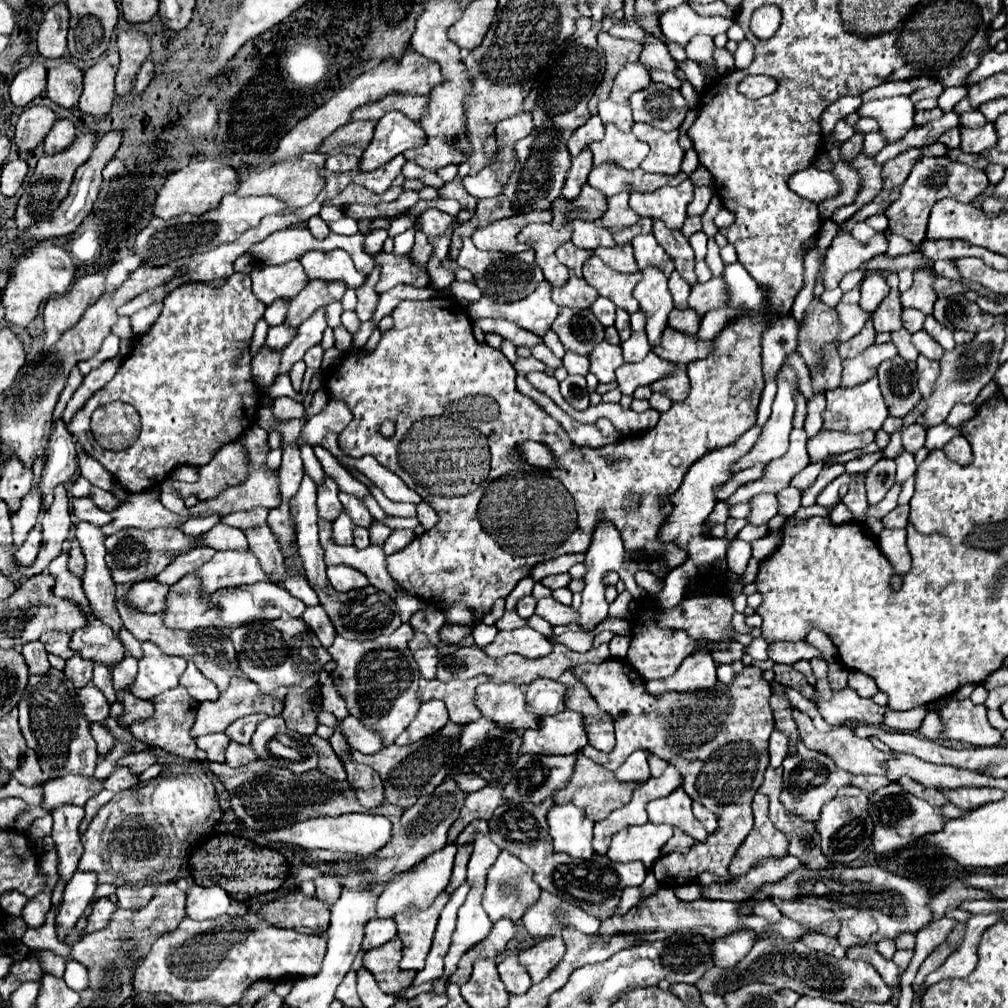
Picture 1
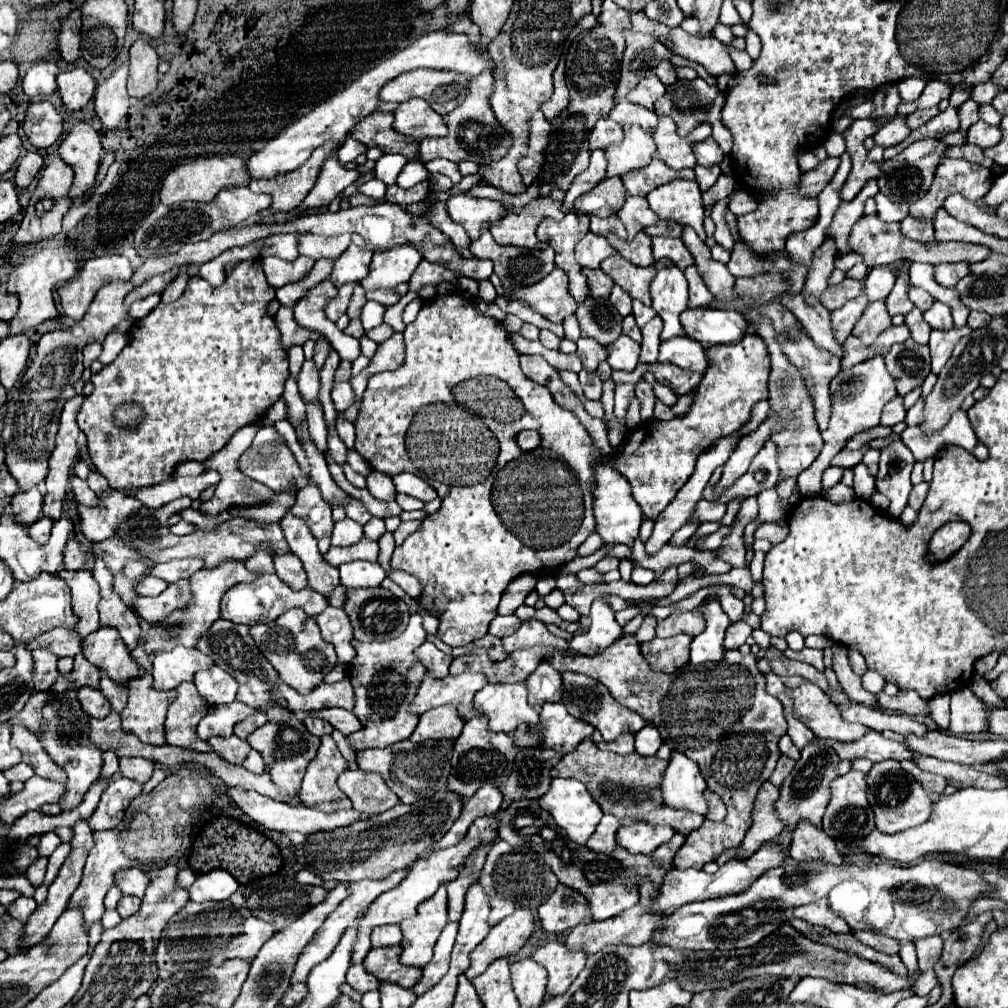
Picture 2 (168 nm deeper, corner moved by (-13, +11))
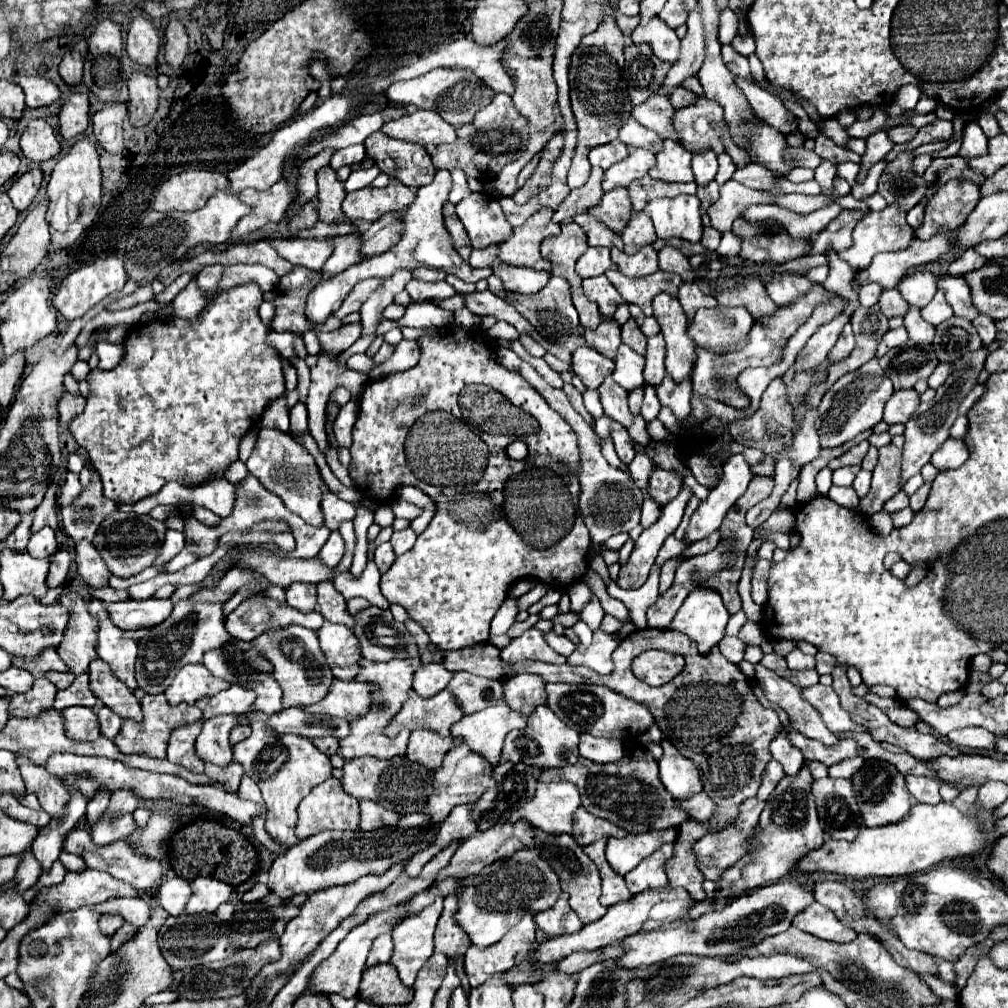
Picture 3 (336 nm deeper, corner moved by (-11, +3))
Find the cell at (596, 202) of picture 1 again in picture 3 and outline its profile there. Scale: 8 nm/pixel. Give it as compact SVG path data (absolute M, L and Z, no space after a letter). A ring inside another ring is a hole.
M620 187L620 189L612 189L612 191L604 193L600 199L600 205L588 209L588 213L598 217L612 231L620 233L626 227L630 213L632 213L628 191L624 187Z

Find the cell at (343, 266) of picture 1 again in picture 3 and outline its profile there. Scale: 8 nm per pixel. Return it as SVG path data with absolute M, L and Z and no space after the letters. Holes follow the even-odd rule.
M270 239L270 243L286 261L312 271L318 271L332 255L332 245L324 239Z

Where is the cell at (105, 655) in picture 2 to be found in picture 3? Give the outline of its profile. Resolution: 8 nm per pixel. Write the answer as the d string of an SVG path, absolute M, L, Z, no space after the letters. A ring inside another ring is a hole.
M102 659L92 661L90 665L90 689L92 693L114 713L120 717L132 717L136 721L142 719L142 709L134 693L112 673L110 665Z

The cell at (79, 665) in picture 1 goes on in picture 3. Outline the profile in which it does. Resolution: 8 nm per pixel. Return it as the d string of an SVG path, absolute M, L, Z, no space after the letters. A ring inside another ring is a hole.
M82 673L80 677L74 679L74 683L70 687L60 689L56 693L56 701L54 701L56 709L62 711L72 705L84 705L84 707L96 705L96 697L94 697L94 693L90 693L90 685L88 685L88 673Z

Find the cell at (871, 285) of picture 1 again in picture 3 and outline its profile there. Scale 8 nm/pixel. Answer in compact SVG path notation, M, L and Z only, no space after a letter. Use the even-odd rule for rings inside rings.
M866 283L866 285L862 285L860 291L858 291L858 295L860 295L860 305L864 305L864 307L876 305L882 291L884 291L884 289L882 289L880 285L876 285L876 283Z

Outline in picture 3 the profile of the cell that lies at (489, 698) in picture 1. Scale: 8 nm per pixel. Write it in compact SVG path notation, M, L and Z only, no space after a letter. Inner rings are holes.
M500 701L478 713L464 715L456 725L452 725L452 735L462 737L474 753L484 755L492 765L498 765L506 735L512 729L524 727L526 717Z

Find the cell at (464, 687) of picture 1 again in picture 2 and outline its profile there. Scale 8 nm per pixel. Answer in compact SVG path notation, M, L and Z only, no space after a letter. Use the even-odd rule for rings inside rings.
M462 673L462 675L448 675L444 679L434 679L426 675L422 679L422 685L410 703L410 713L422 715L428 709L440 707L440 705L452 705L456 707L458 715L468 721L478 715L478 711L472 709L472 699L486 685L486 677L482 673Z

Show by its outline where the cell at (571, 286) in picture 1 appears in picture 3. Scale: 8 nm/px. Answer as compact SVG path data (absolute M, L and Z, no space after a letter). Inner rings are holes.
M598 275L598 277L584 279L582 285L584 285L586 297L598 303L600 313L602 313L604 317L612 317L614 311L616 311L616 307L622 303L622 297L620 297L620 293L610 285L610 281L608 281L604 275Z

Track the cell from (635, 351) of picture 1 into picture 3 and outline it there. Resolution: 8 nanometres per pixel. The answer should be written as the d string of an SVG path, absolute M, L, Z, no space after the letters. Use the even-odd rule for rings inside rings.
M654 335L648 339L646 347L646 367L644 367L644 379L648 385L658 385L666 375L664 369L664 339L662 335Z

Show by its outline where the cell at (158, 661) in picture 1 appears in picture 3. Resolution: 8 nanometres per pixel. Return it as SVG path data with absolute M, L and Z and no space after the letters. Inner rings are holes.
M188 663L176 673L172 685L164 691L164 695L170 705L178 703L192 705L200 697L214 695L228 687L230 687L228 681L214 677L202 663Z

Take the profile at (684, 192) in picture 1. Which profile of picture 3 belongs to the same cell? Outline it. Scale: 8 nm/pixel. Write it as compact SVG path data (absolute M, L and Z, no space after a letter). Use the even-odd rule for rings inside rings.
M678 195L672 199L656 199L644 207L644 213L654 221L656 235L660 239L680 237L690 243L700 243L702 221L700 201L696 195Z

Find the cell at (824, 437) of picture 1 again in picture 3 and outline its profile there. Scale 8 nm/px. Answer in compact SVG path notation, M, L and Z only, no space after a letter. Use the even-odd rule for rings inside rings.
M914 389L896 391L886 403L884 421L888 425L908 423L908 417L912 417L912 413L918 409L918 405L920 405L920 395Z

